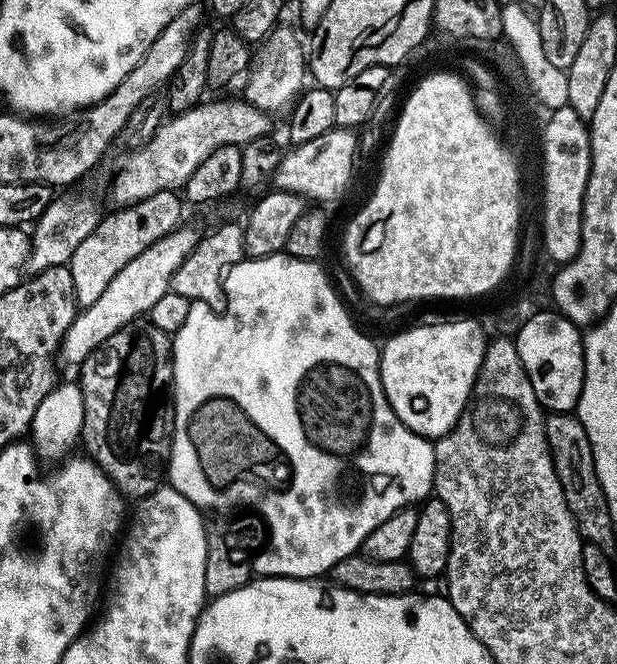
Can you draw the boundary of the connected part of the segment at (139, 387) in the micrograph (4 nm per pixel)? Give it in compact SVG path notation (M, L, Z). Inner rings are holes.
M141 318L125 328L119 328L106 342L102 342L79 365L78 383L84 391L84 421L80 440L87 459L109 476L125 497L143 498L161 487L166 476L168 457L172 455L174 427L174 389L172 383L173 337L158 330L147 319Z

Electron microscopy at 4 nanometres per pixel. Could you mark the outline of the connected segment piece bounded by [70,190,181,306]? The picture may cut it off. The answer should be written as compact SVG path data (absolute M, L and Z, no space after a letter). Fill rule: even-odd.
M172 190L150 194L145 200L136 204L119 207L108 217L100 218L96 229L77 249L70 252L70 267L74 278L77 305L87 306L102 298L102 290L114 282L114 276L126 266L126 262L134 262L142 250L154 246L163 236L173 232L181 223L181 197Z

